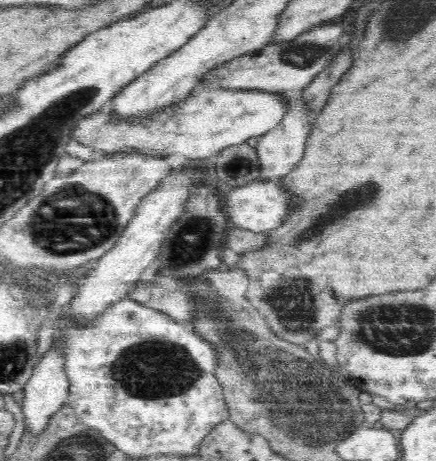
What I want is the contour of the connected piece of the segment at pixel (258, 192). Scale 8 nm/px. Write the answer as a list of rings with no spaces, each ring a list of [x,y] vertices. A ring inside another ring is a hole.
[[[261,179],[249,182],[240,188],[232,188],[223,199],[222,208],[229,216],[232,225],[258,233],[280,228],[286,216],[290,214],[290,206],[292,206],[290,196],[282,190],[282,186],[278,186],[278,182]]]

